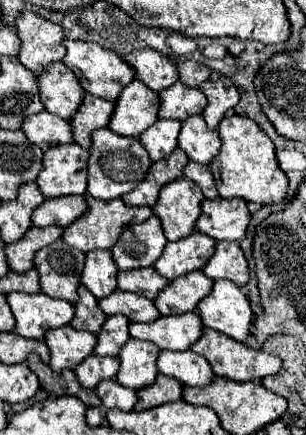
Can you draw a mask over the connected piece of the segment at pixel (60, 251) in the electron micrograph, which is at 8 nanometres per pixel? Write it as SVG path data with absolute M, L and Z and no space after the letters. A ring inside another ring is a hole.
M56 240L54 244L42 248L36 256L42 292L50 298L62 298L76 304L84 262L86 254L66 246L64 240Z

